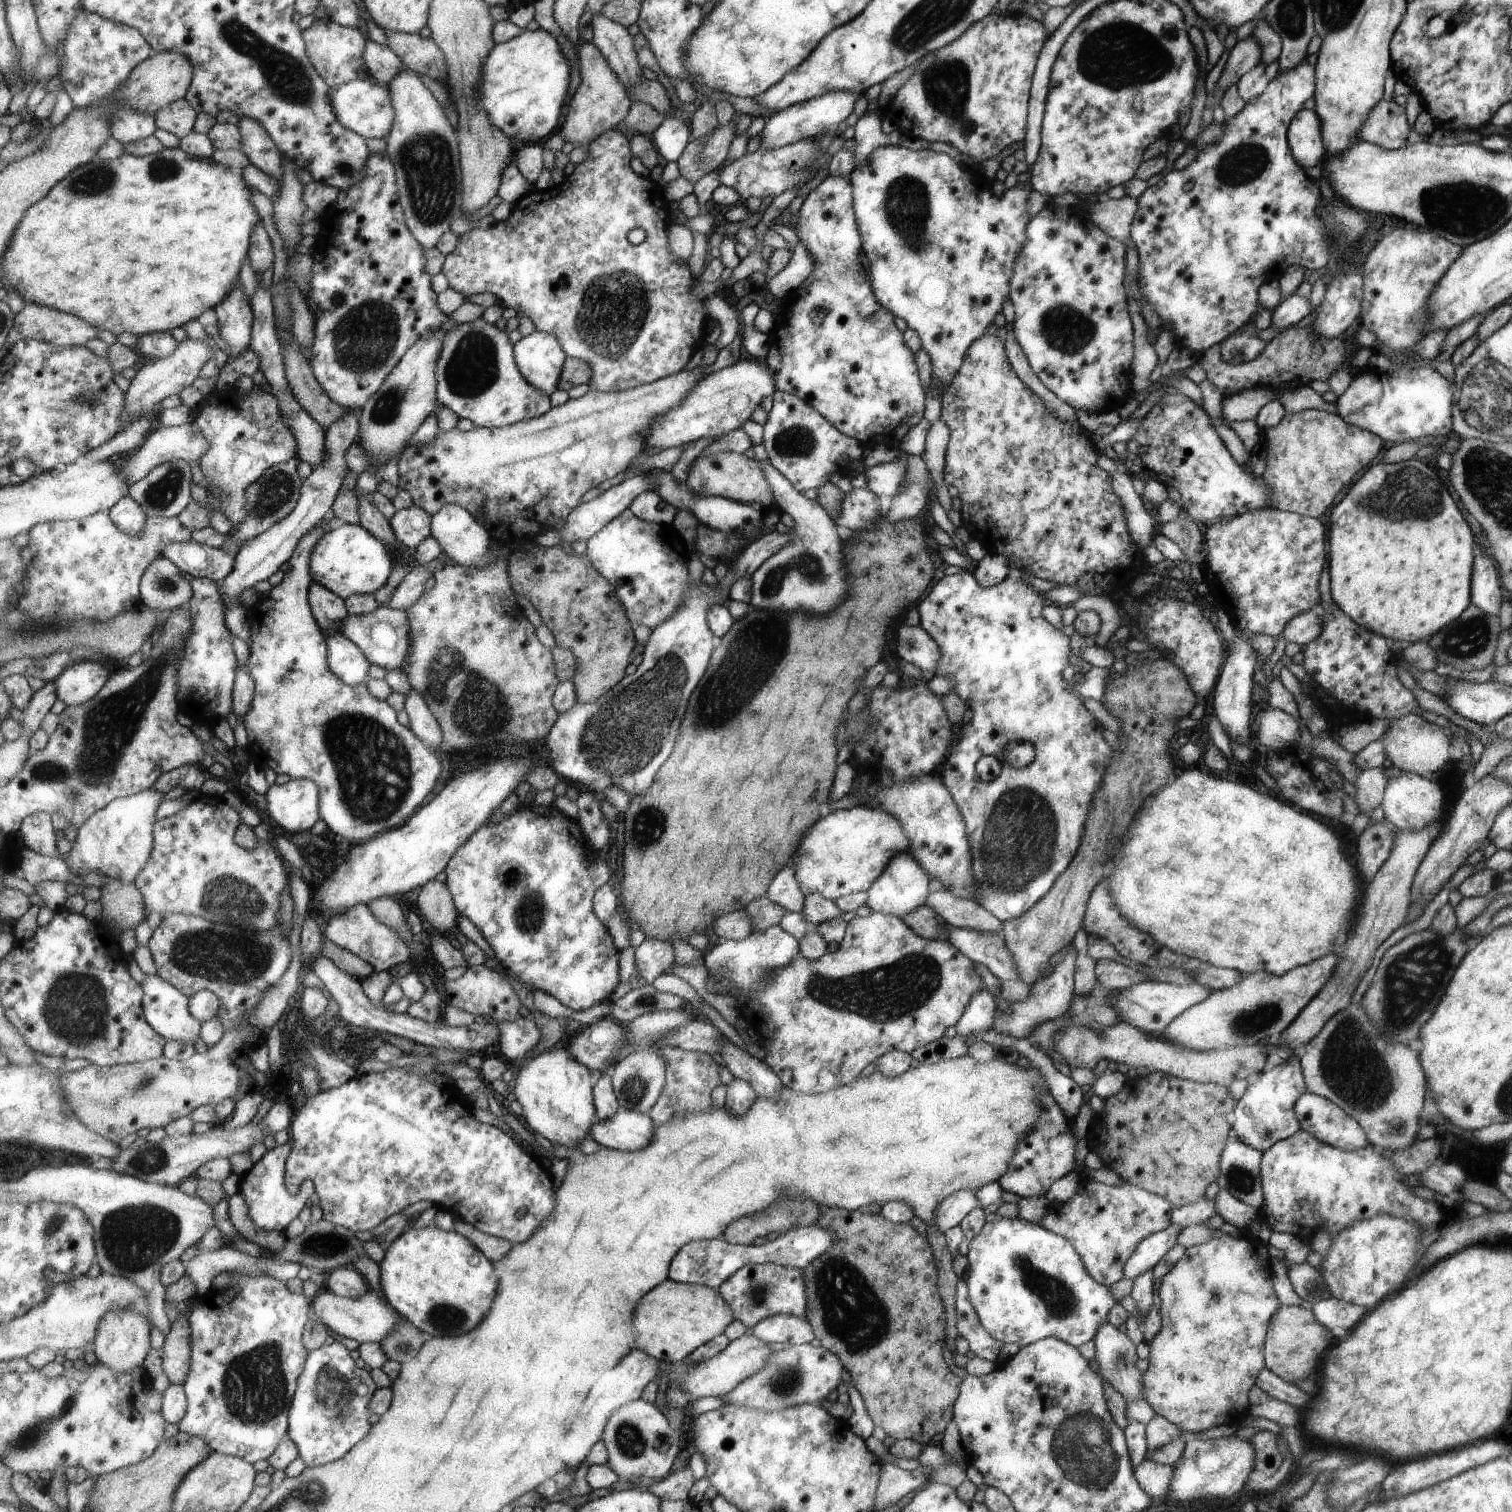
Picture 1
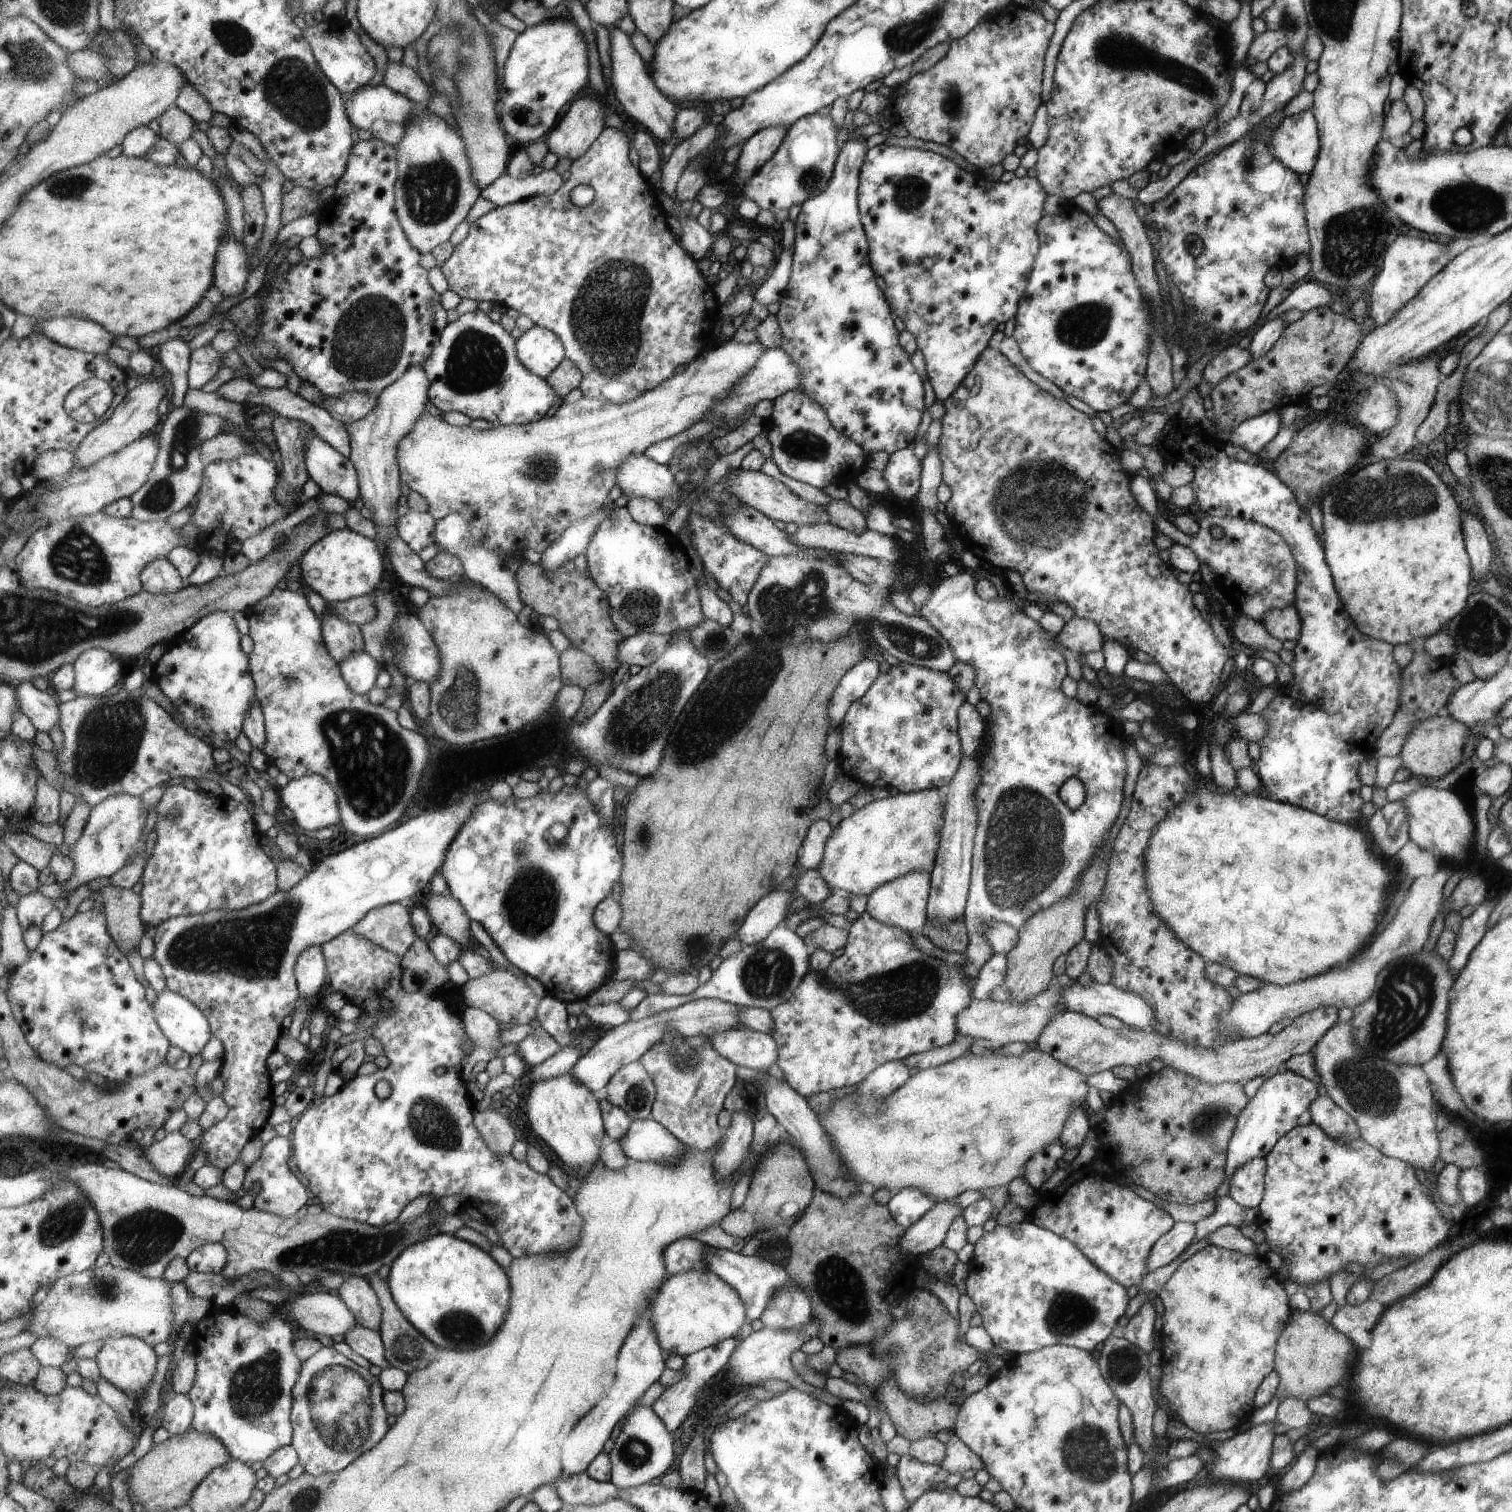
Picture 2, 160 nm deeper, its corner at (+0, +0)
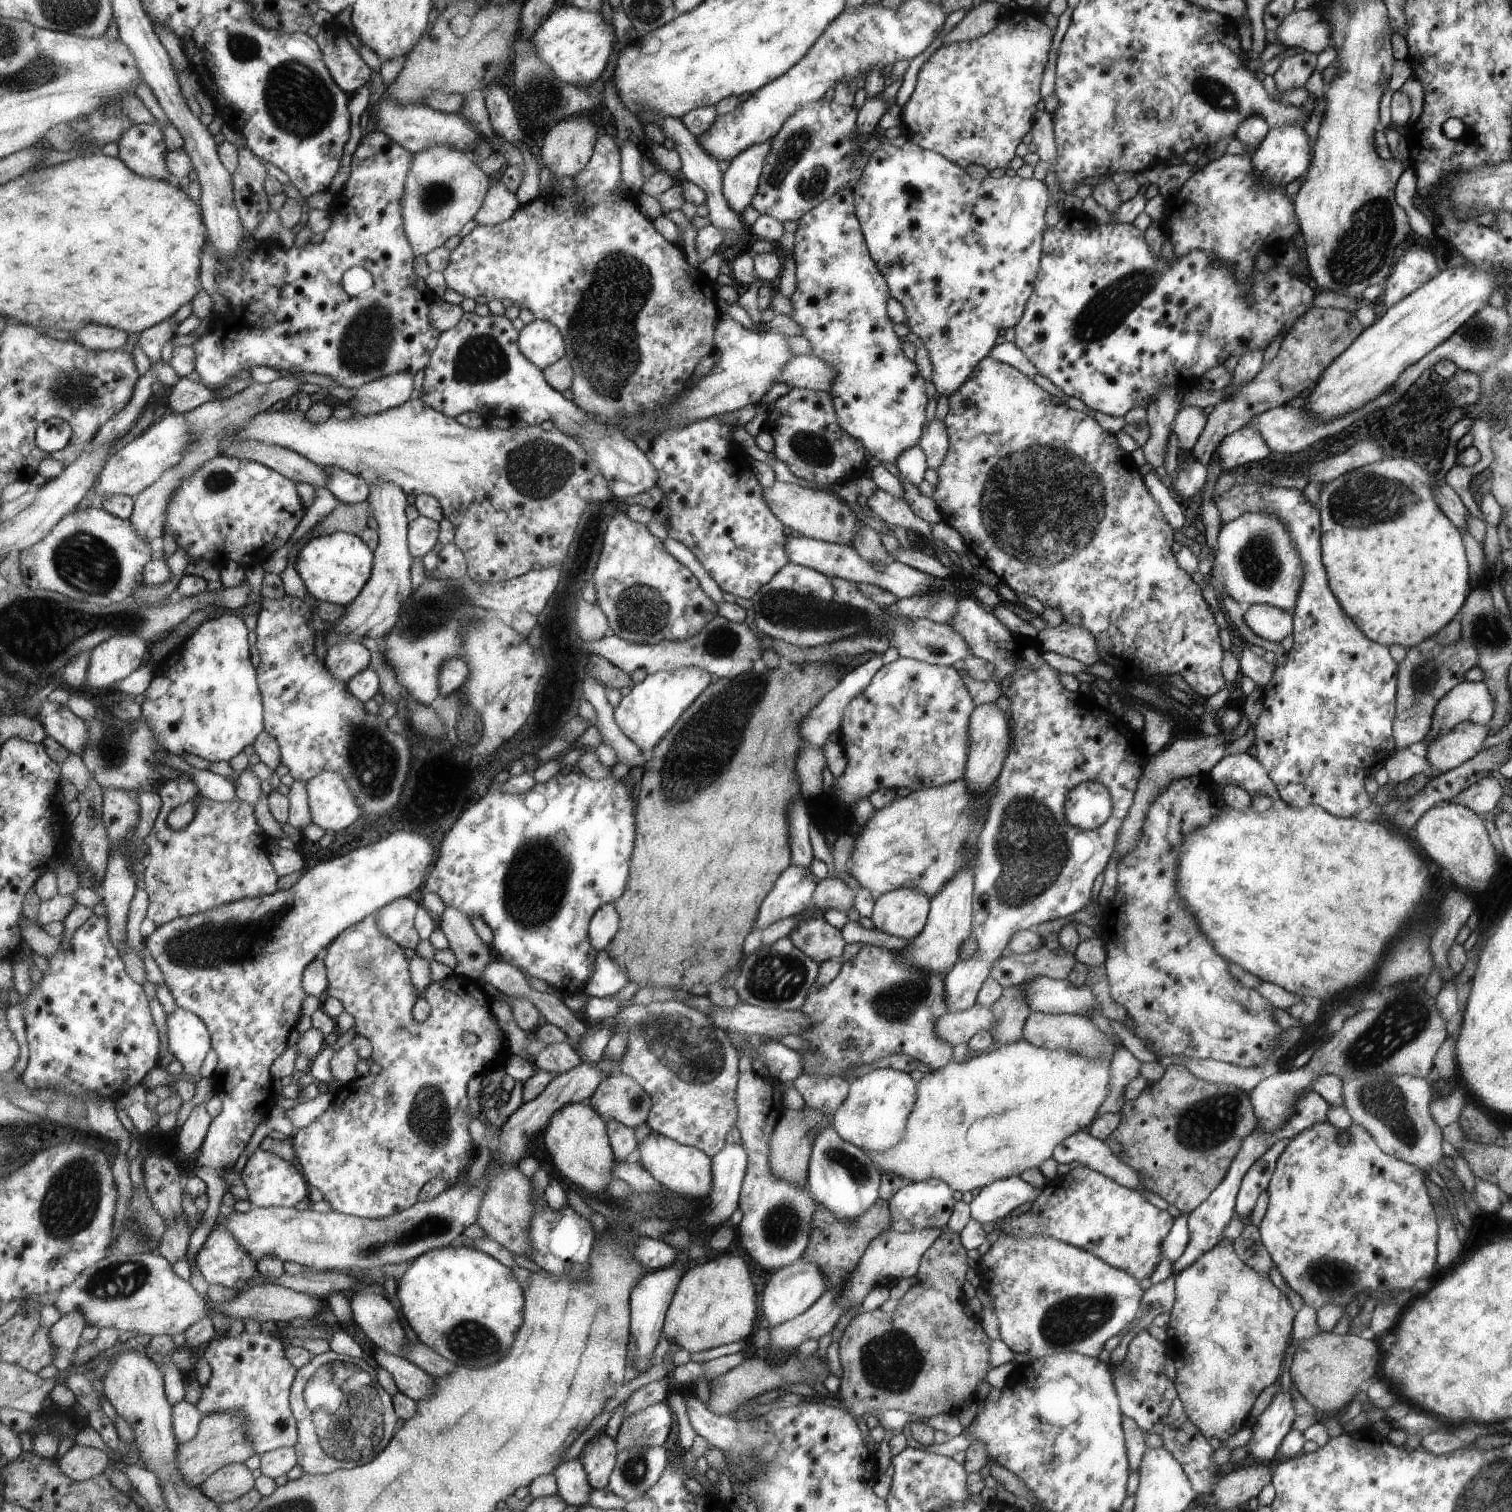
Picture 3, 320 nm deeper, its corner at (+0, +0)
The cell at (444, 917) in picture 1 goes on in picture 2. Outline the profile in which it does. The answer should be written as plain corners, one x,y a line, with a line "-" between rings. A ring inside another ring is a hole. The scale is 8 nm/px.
443,891
441,894
429,893
425,908
437,930
441,934
461,942
463,951
466,951
465,949
471,942
472,920
452,894
448,891

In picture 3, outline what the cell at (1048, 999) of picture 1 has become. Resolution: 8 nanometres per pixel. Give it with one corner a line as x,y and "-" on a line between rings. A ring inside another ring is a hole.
973,1004
971,1008
958,1012
946,1012
935,1020
935,1036
953,1047
967,1043
969,1038
979,1030
990,1031
995,1024
995,1016
989,1012
989,1006

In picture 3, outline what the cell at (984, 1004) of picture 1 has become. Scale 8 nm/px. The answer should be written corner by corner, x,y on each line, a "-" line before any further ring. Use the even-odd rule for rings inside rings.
1042,946
1037,951
1032,951
1026,954
1009,952
1007,956
1001,956
993,964
988,976
991,976
995,982
1001,987
1007,988
1011,984
1019,984
1023,980
1036,977
1048,977
1051,979
1067,979
1067,974
1071,972
1075,960
1073,954
1065,952
1060,947
1057,952
1051,952
1047,946

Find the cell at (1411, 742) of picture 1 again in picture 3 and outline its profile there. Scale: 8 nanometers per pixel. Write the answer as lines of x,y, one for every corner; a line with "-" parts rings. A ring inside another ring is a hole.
1466,721
1455,724
1447,734
1427,744
1423,758
1433,773
1449,771
1476,756
1490,733
1486,726
1479,724

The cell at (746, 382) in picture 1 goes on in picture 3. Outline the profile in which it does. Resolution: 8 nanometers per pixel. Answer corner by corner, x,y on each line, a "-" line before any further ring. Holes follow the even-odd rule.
791,356
775,376
773,384
785,384
791,388
825,391
829,388
835,372
829,364
823,364
815,356

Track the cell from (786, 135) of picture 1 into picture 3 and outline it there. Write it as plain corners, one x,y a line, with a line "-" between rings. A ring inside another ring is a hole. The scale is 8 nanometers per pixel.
772,138
751,144
740,155
730,161
725,170
724,190
727,206
741,216
750,206
756,189
759,187
760,174
764,162
772,150

